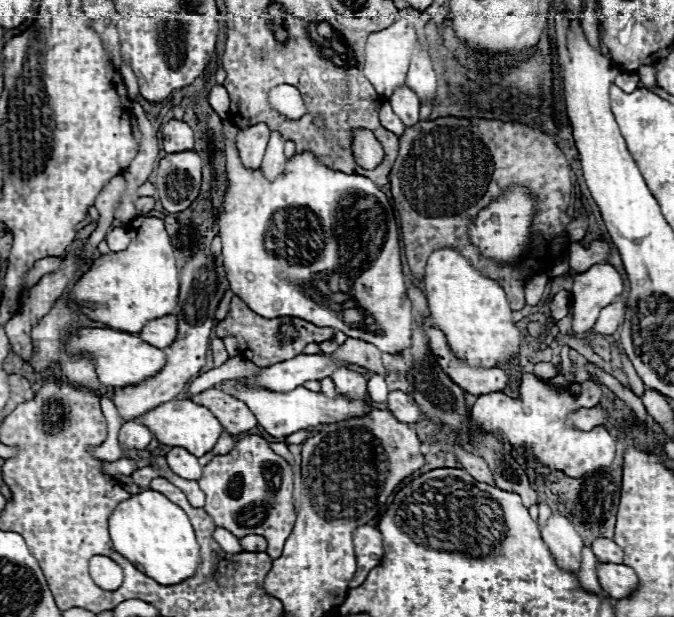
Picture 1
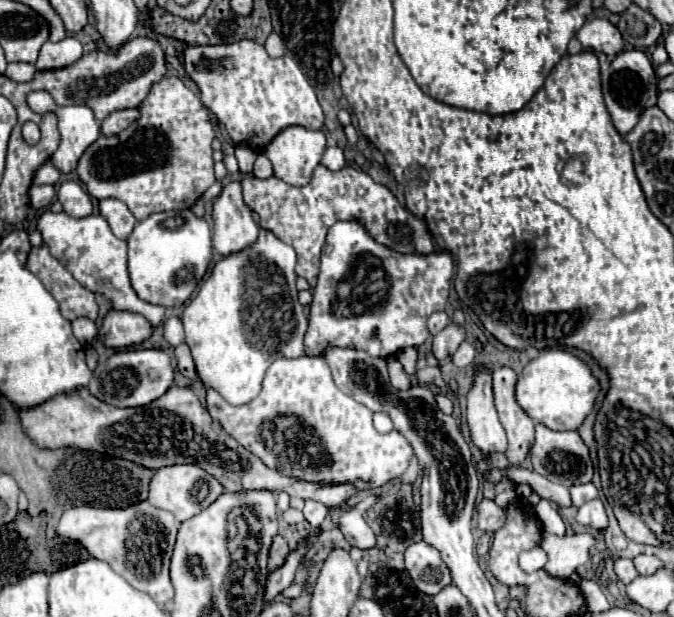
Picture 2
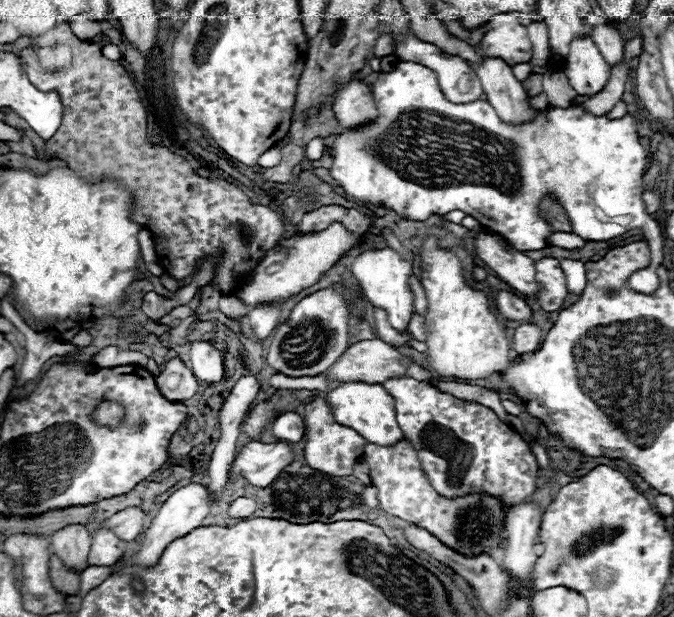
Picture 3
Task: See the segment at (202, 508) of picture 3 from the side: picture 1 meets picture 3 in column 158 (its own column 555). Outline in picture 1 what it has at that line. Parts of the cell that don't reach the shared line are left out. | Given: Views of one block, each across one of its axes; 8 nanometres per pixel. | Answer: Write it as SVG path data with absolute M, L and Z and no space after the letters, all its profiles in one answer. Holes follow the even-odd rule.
M554 510L542 526L542 538L562 568L578 572L584 542L566 516Z

